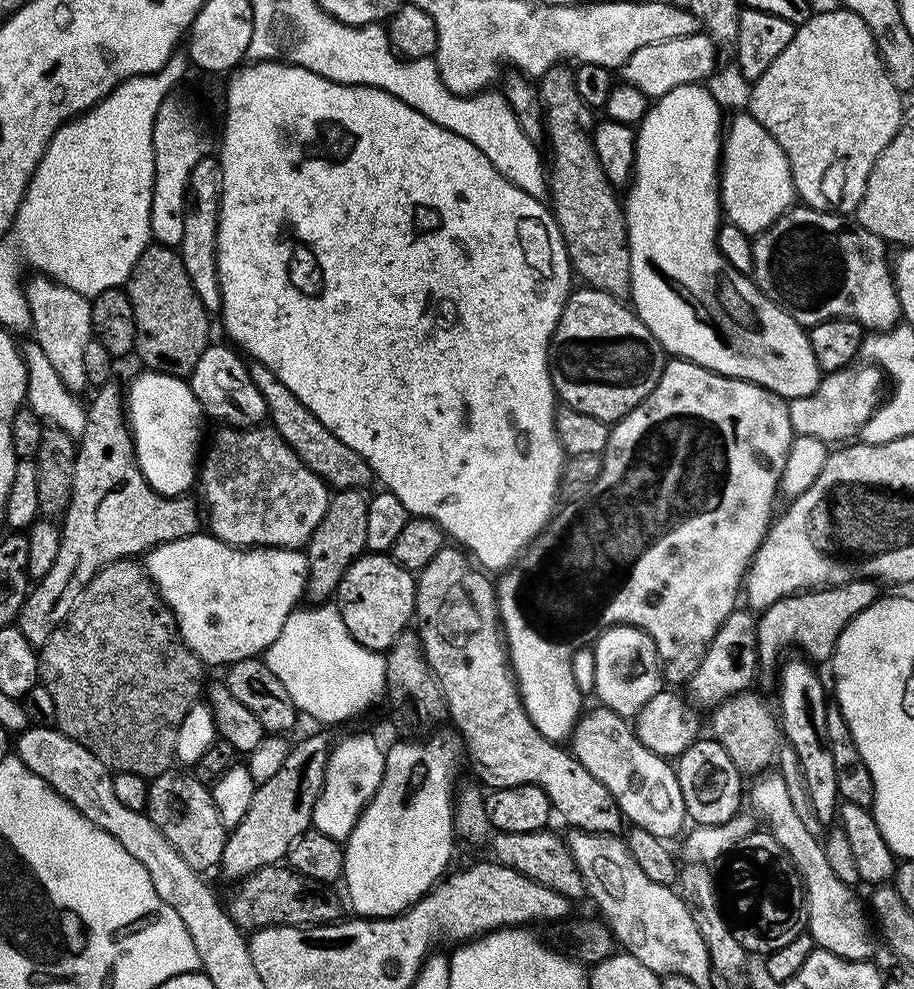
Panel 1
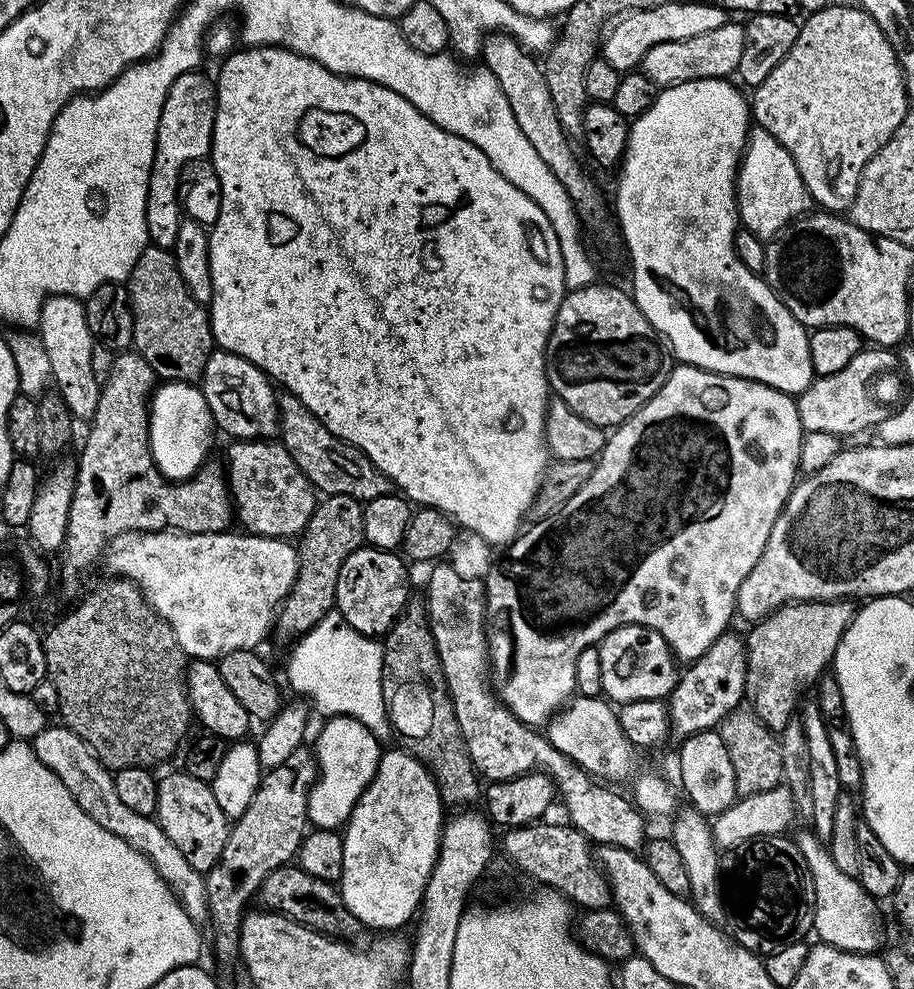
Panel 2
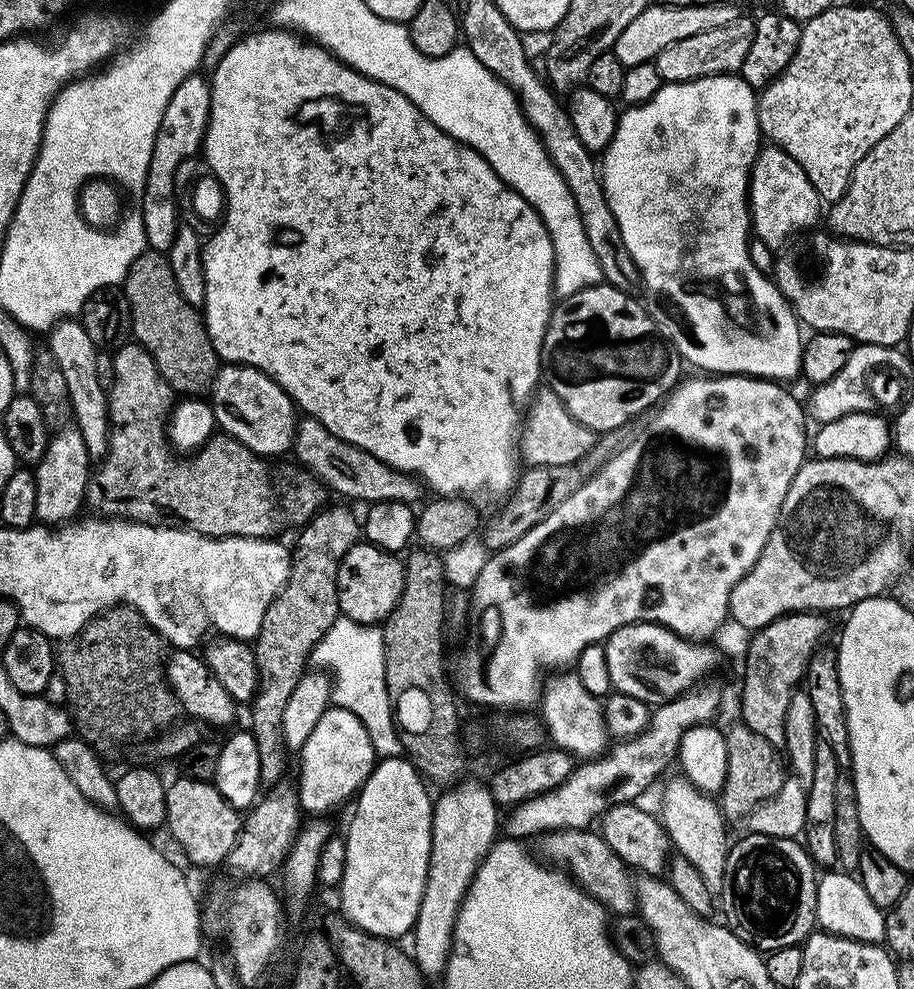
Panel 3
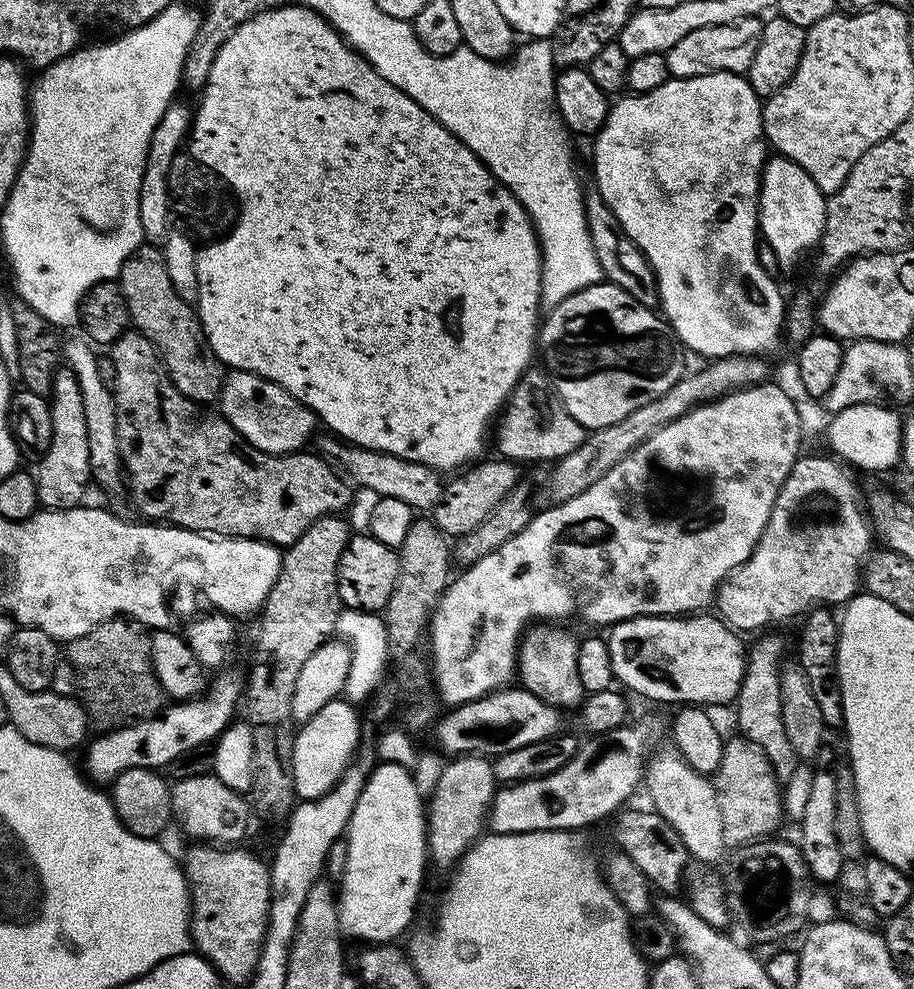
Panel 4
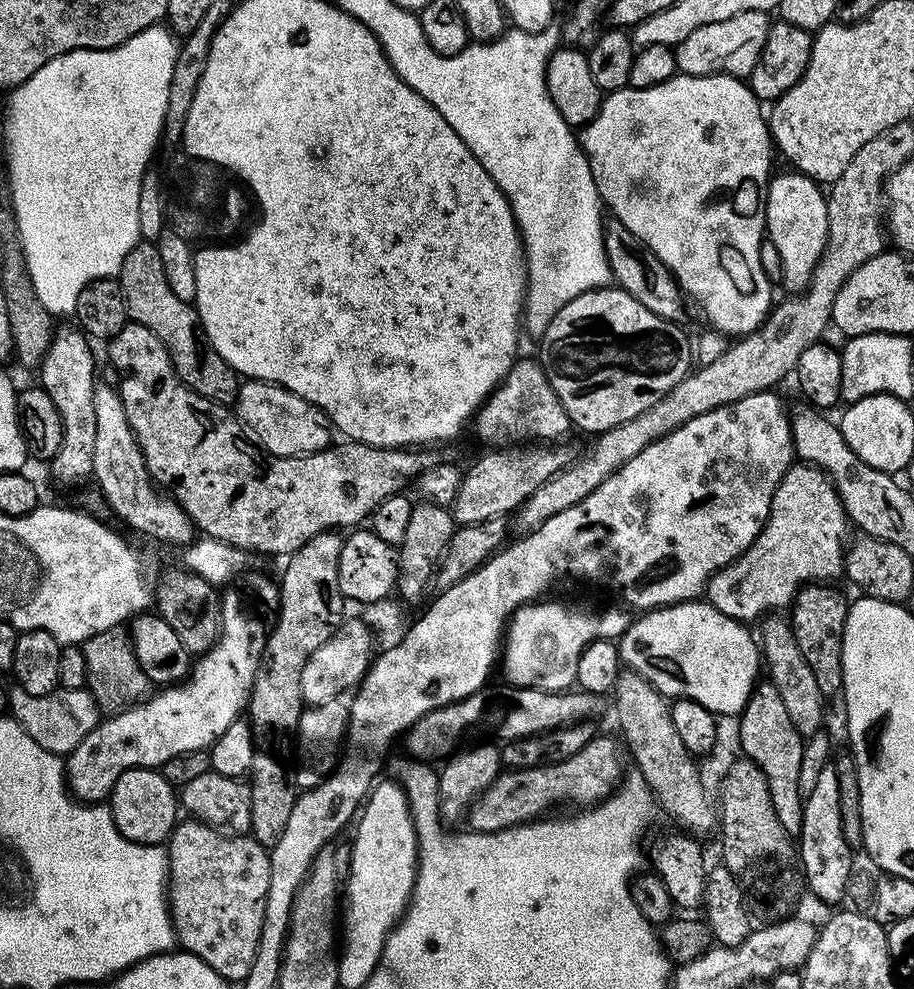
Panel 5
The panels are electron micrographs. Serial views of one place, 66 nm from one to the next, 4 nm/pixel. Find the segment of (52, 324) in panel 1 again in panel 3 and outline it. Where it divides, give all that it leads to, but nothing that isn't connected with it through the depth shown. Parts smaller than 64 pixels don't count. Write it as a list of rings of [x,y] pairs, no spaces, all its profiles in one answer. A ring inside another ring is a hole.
[[[65,318],[52,325],[46,339],[48,339],[47,351],[54,354],[58,370],[62,370],[62,378],[66,378],[74,426],[82,434],[82,442],[86,442],[89,457],[103,457],[105,450],[108,449],[108,394],[102,386],[98,386],[97,369],[94,367],[98,349],[90,342],[90,334],[86,334],[86,330],[76,318]]]

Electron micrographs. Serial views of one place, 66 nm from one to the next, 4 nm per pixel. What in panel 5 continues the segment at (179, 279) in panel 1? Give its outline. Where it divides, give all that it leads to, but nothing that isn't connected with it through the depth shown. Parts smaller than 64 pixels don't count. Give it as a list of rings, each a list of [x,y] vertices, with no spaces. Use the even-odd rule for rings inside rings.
[[[155,243],[135,244],[122,262],[118,279],[122,286],[122,298],[126,298],[129,321],[146,326],[159,338],[162,346],[166,346],[180,381],[190,390],[202,394],[202,398],[210,398],[216,404],[231,405],[236,391],[240,389],[241,377],[208,343],[208,335],[204,333],[195,307],[182,302],[182,298],[176,297],[174,290],[170,290]]]

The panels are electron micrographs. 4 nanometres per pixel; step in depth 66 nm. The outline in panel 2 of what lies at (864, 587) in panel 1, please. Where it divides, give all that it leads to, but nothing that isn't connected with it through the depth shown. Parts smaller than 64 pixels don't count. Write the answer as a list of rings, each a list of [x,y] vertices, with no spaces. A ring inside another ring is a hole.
[[[798,600],[795,604],[783,604],[770,615],[755,621],[746,632],[746,686],[744,700],[747,707],[764,725],[779,733],[791,722],[798,712],[796,702],[800,694],[811,689],[821,679],[824,667],[836,659],[836,651],[842,642],[842,634],[856,617],[857,605],[852,600]]]

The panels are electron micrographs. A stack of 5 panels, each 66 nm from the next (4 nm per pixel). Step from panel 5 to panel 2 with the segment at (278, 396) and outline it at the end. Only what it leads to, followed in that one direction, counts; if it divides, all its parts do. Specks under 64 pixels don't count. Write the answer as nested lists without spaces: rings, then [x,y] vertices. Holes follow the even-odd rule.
[[[213,351],[204,367],[202,391],[210,406],[215,427],[219,431],[221,428],[228,438],[258,440],[277,435],[280,427],[280,411],[276,405],[277,389],[261,368],[246,362],[246,358],[233,352]]]

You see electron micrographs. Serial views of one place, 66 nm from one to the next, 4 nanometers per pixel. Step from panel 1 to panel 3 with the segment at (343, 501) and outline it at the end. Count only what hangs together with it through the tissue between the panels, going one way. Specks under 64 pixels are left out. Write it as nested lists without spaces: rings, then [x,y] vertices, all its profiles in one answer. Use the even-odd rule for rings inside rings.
[[[329,503],[321,508],[299,529],[300,537],[297,538],[296,545],[291,545],[290,548],[290,574],[280,593],[270,602],[266,618],[262,618],[262,626],[254,641],[260,685],[250,701],[250,731],[254,742],[258,742],[260,779],[264,782],[280,782],[285,779],[284,771],[288,768],[289,753],[282,738],[282,713],[286,710],[286,701],[290,699],[290,694],[294,694],[294,686],[298,686],[300,677],[305,675],[316,643],[341,616],[336,581],[338,566],[346,550],[362,540],[361,517],[356,517],[347,508],[347,503],[336,503],[340,504]]]

